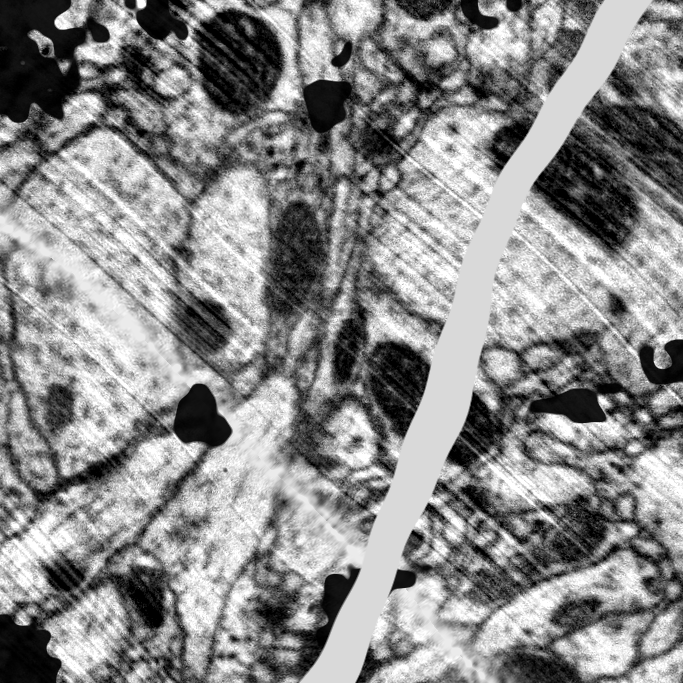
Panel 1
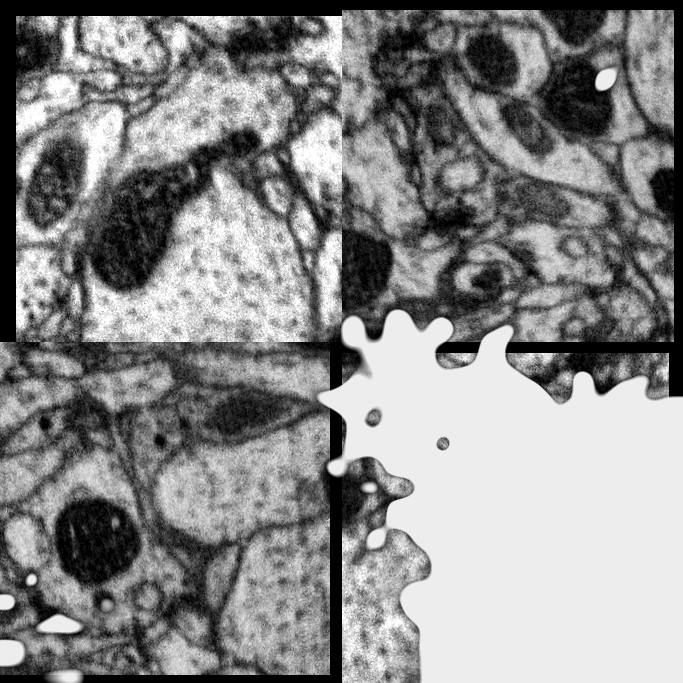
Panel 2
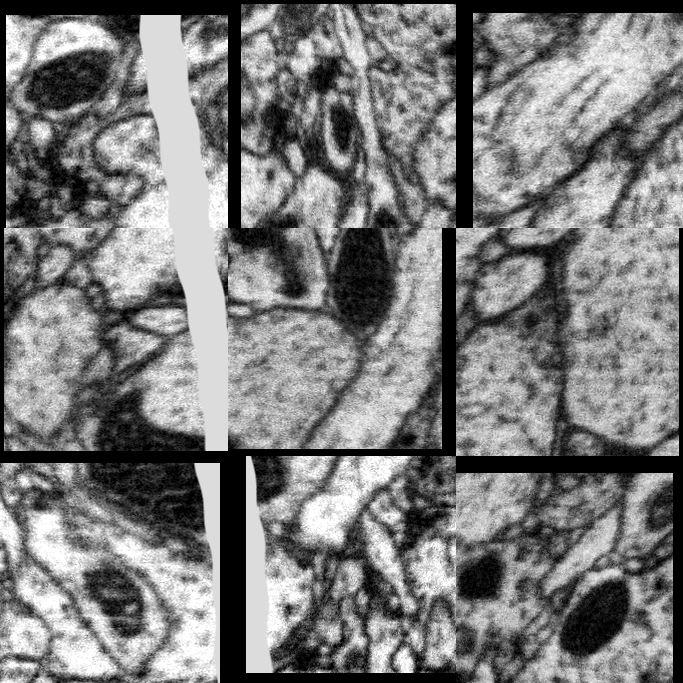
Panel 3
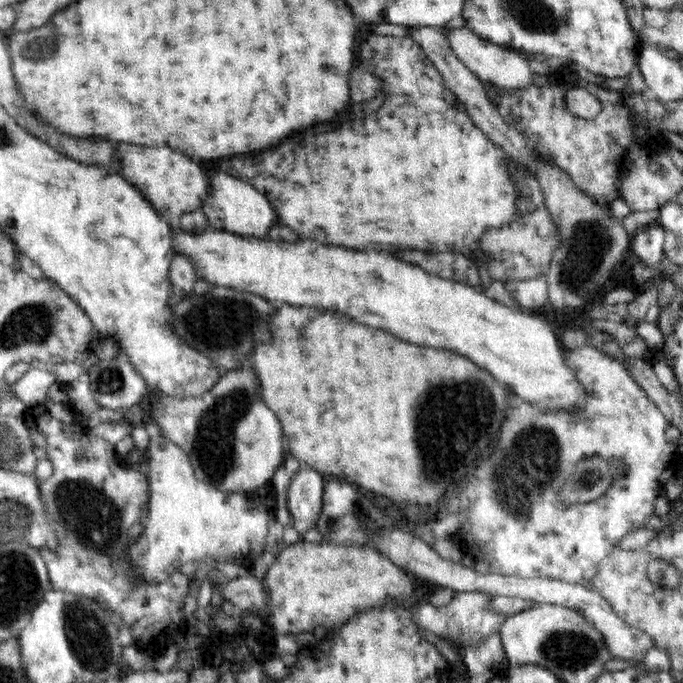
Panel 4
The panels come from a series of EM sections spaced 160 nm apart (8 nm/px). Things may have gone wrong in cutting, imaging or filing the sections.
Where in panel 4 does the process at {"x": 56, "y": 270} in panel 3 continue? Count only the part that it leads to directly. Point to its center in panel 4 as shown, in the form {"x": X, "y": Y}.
{"x": 247, "y": 592}

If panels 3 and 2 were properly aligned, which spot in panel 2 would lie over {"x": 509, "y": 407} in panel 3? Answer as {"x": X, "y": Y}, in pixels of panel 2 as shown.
{"x": 254, "y": 483}

